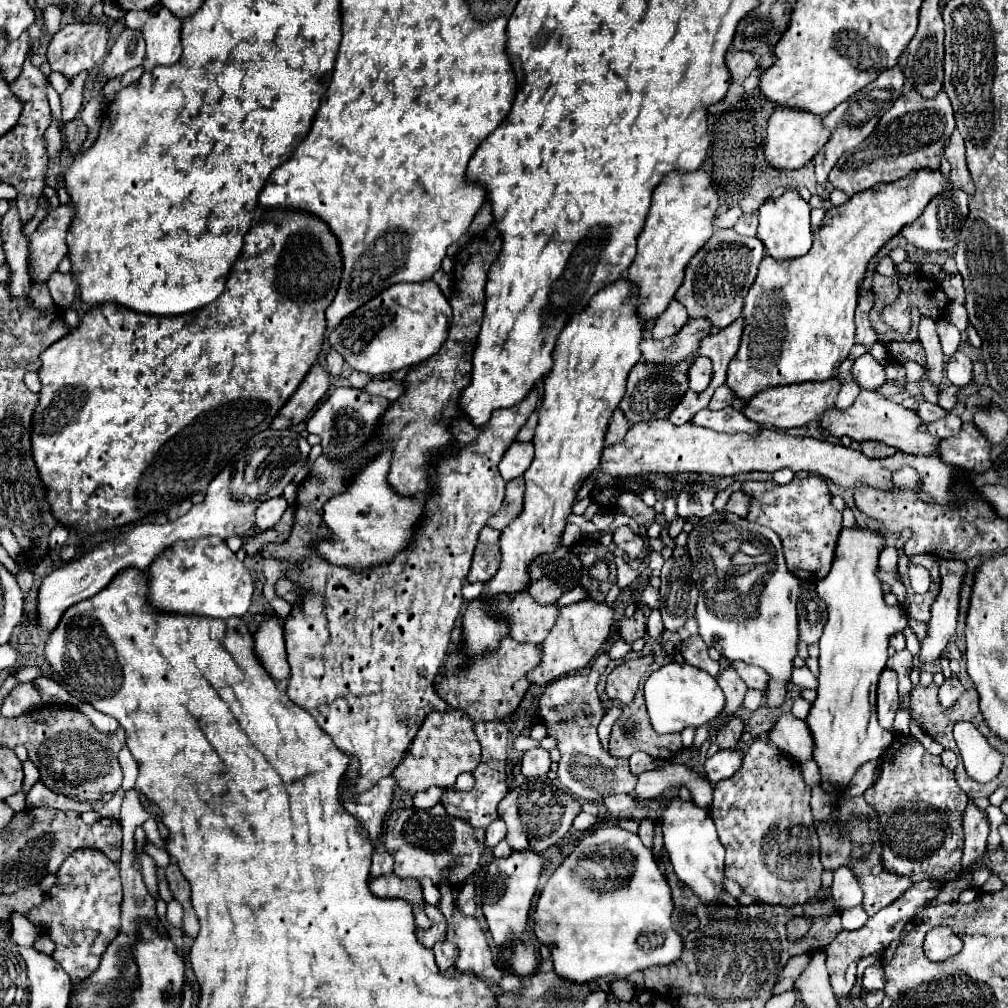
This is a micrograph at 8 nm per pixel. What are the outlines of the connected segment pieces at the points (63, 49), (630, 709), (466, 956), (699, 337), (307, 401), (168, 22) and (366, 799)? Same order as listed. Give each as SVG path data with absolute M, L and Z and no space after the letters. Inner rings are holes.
M68 24L52 36L46 56L52 70L74 77L102 60L106 44L108 28L100 24Z
M642 688L636 692L636 700L630 706L622 706L622 716L612 728L610 746L612 756L630 756L636 750L648 752L656 760L670 760L684 750L680 734L660 736L648 724L646 706L642 700Z
M452 890L442 892L442 900L438 908L442 910L448 924L446 940L456 942L458 952L460 952L456 960L456 970L470 972L470 974L476 974L478 978L486 978L488 982L498 984L504 976L504 970L496 966L492 950L478 922L474 918L464 916L462 912L456 912Z
M688 320L684 328L668 336L664 340L654 340L646 336L640 344L642 360L648 364L662 364L662 366L678 366L686 362L690 368L698 356L700 342L710 334L708 320Z
M314 364L310 372L304 376L298 390L290 396L290 400L276 414L272 428L284 430L292 424L306 420L308 414L314 410L314 406L320 402L320 398L326 394L328 386L330 386L328 372L320 364Z
M160 8L158 14L148 14L147 10L128 11L124 17L125 24L133 30L144 32L146 40L146 56L142 62L144 70L152 70L156 66L172 66L180 60L180 26L182 22L168 12L168 8Z
M392 776L380 780L372 790L354 794L344 790L344 808L362 824L364 830L368 830L370 840L374 846L380 844L382 838L382 824L384 816L392 804L392 788L396 780Z

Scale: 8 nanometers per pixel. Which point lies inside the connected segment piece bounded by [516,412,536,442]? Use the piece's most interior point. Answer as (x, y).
(526, 432)

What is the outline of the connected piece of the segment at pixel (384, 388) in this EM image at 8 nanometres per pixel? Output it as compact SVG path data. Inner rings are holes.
M374 380L370 382L366 388L364 388L368 394L374 394L374 396L384 396L388 398L390 402L394 402L398 396L404 394L404 382L400 380Z

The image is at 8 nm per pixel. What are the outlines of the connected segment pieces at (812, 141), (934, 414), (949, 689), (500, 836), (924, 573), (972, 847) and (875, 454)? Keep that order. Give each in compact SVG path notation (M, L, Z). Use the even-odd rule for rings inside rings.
M776 108L768 120L764 158L768 166L776 170L798 170L822 150L826 140L828 130L822 126L820 116L808 116L808 112L792 112L792 108Z
M922 402L922 404L920 404L920 408L918 408L918 416L922 418L922 422L932 424L932 422L936 422L936 420L940 420L940 418L946 418L946 416L948 416L948 410L940 408L938 404Z
M958 678L944 680L944 684L940 686L940 692L938 692L938 700L940 700L942 708L952 708L956 704L956 700L962 696L962 692L964 692L964 686L960 684Z
M496 818L496 820L486 828L486 846L494 848L500 840L504 840L504 836L506 836L506 824L504 824L504 820Z
M910 566L908 574L912 590L916 594L926 594L932 582L930 572L922 566Z
M970 800L966 812L964 812L964 856L962 856L962 870L970 870L972 864L976 864L984 850L986 850L986 838L988 838L988 818L986 812L976 808Z
M862 442L860 450L862 450L862 454L866 454L870 458L885 458L896 453L894 447L882 442Z

